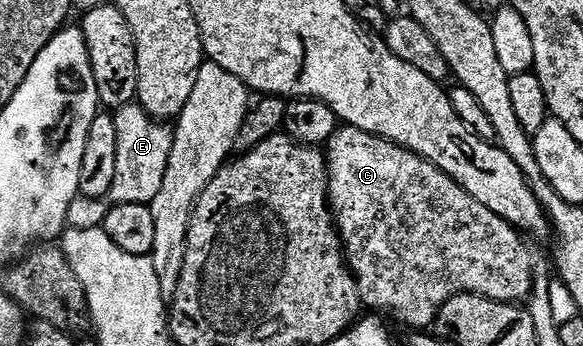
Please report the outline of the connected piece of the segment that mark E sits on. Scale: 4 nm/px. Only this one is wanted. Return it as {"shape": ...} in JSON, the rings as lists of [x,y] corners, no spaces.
{"shape":[[[137,102],[117,108],[113,112],[113,117],[116,121],[116,137],[118,138],[116,181],[105,199],[81,197],[74,199],[66,218],[70,227],[85,231],[93,227],[101,227],[113,204],[144,203],[148,205],[154,200],[156,193],[160,193],[160,185],[164,185],[164,173],[174,144],[173,130],[165,122],[151,119],[149,113]]]}

